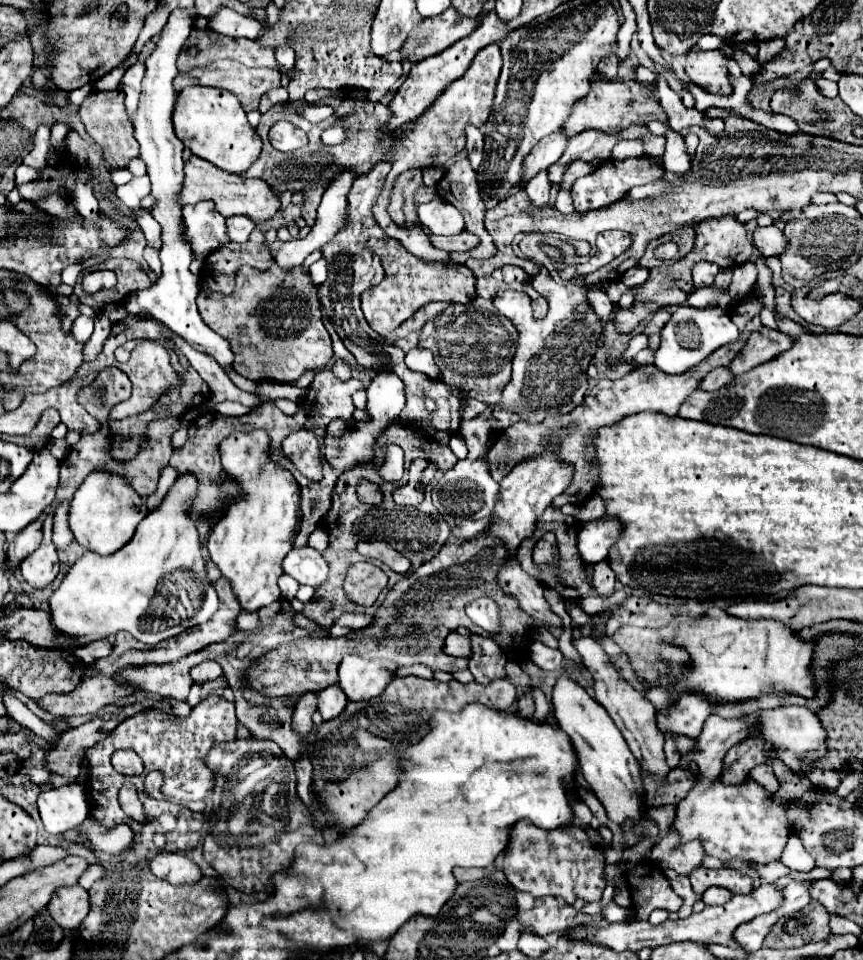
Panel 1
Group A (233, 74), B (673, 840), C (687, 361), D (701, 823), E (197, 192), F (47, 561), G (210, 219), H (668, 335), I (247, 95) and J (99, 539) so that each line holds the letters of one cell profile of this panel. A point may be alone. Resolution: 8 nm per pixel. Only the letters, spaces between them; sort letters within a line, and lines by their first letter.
A I
B
C H
D
E
F
G
J

